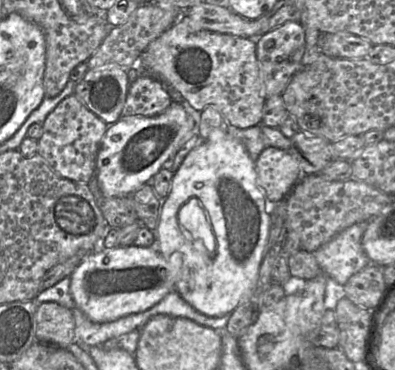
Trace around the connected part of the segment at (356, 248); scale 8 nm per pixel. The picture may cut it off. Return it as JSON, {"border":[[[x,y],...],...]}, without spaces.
{"border":[[[367,222],[348,227],[312,252],[327,278],[344,286],[352,275],[373,263],[362,245]]]}

